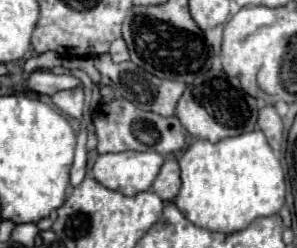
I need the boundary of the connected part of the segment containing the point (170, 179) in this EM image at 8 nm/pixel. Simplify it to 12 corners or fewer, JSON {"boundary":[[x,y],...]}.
{"boundary":[[166,159],[152,191],[174,201],[180,191],[180,165]]}

